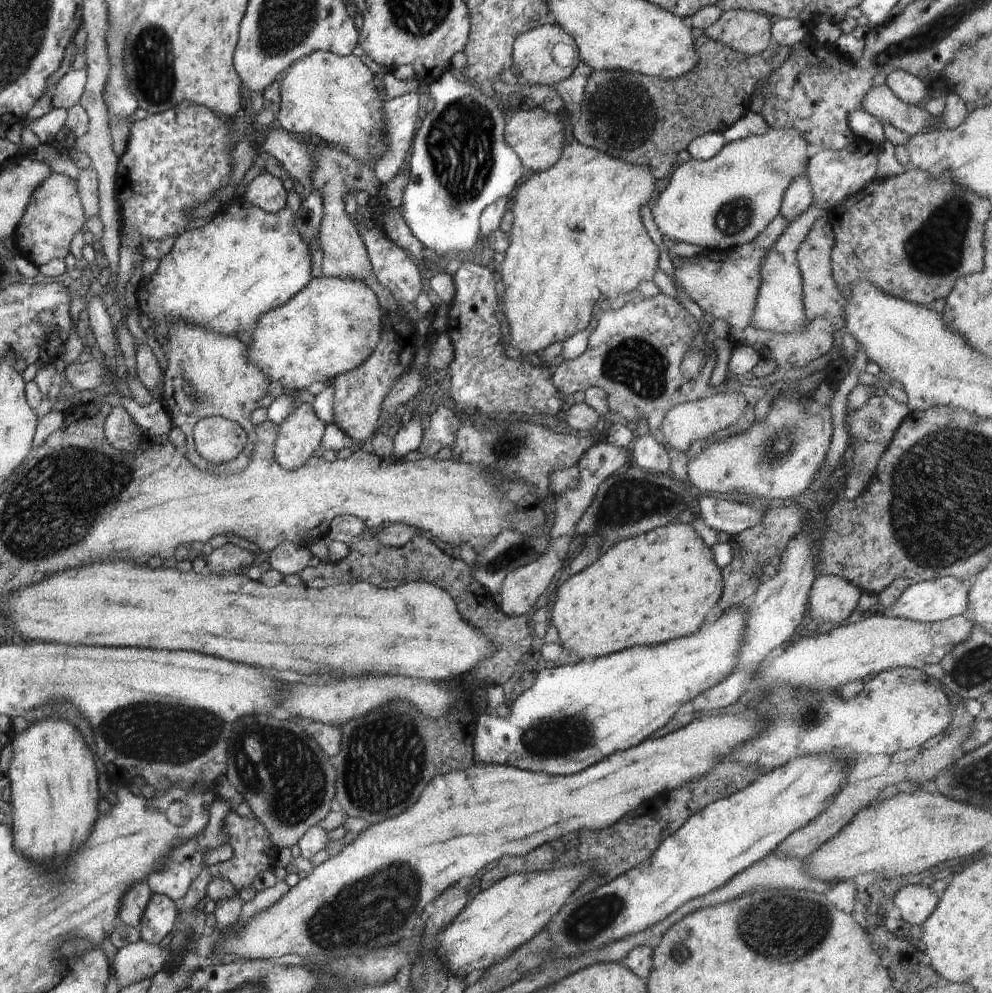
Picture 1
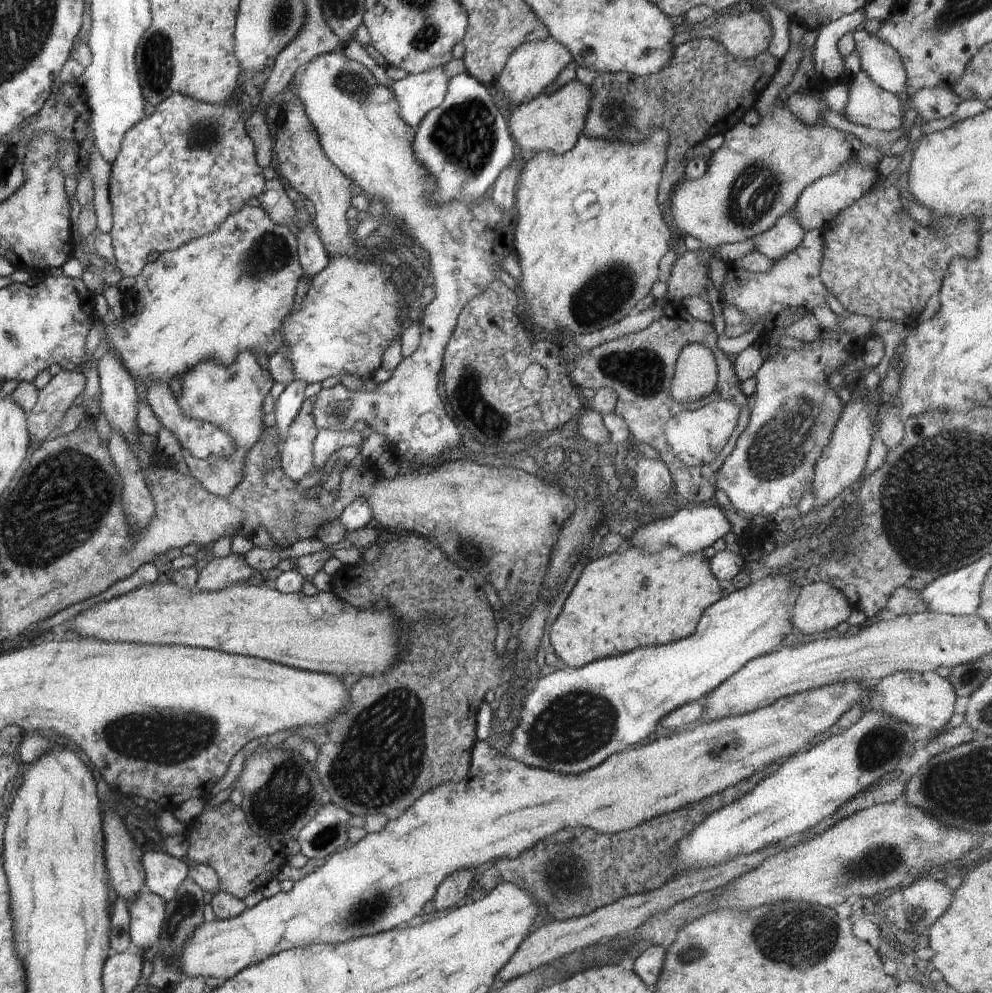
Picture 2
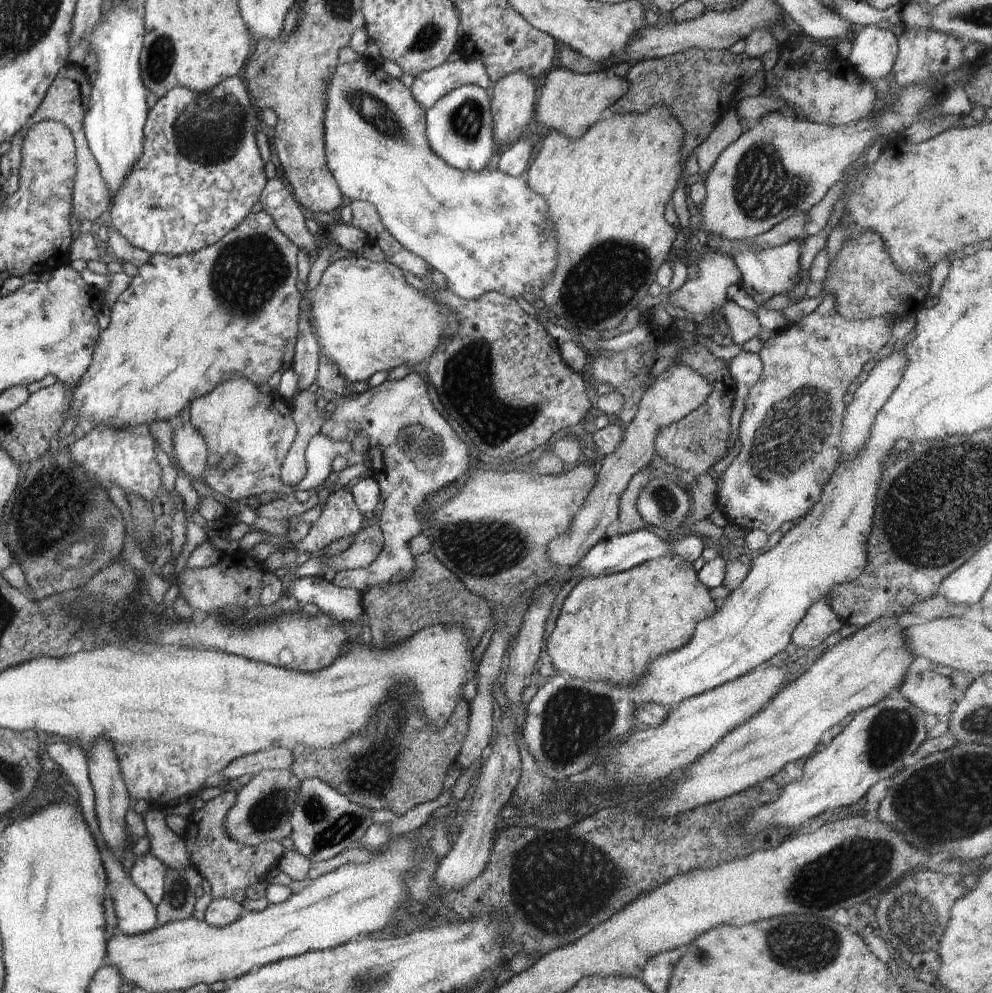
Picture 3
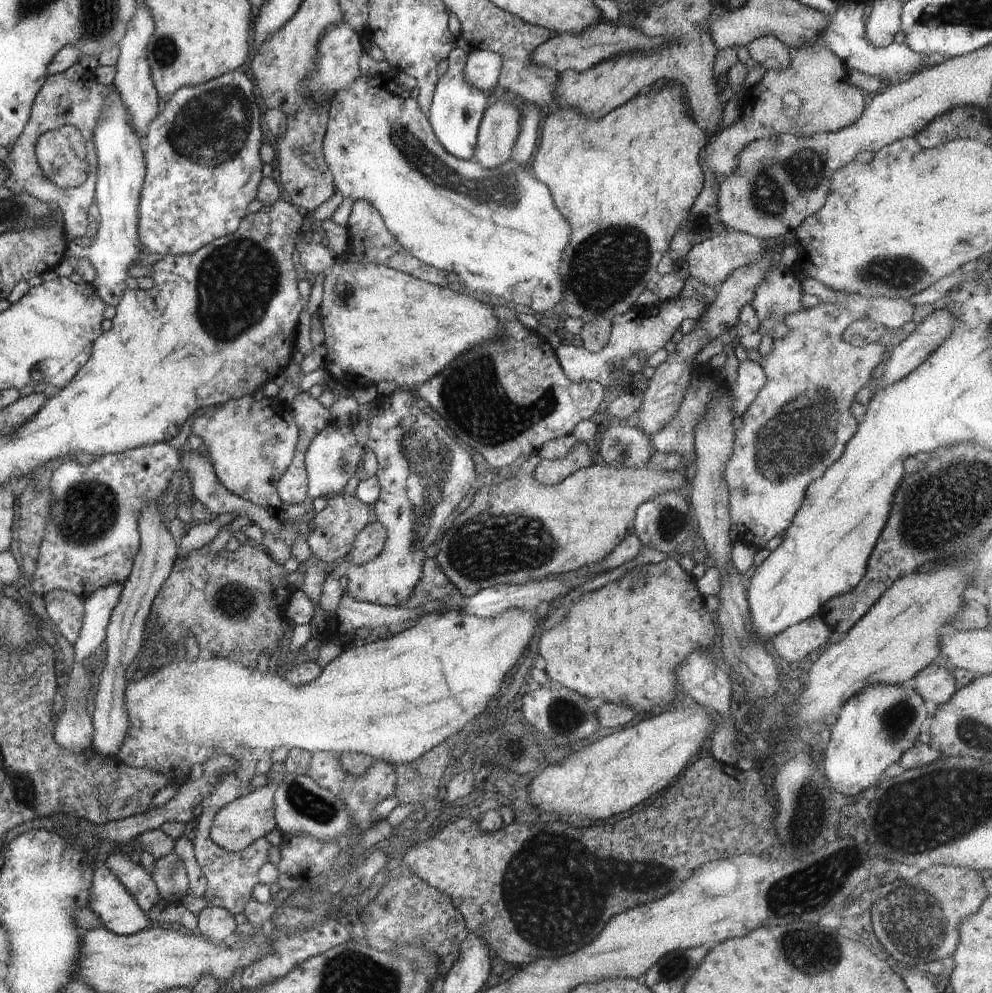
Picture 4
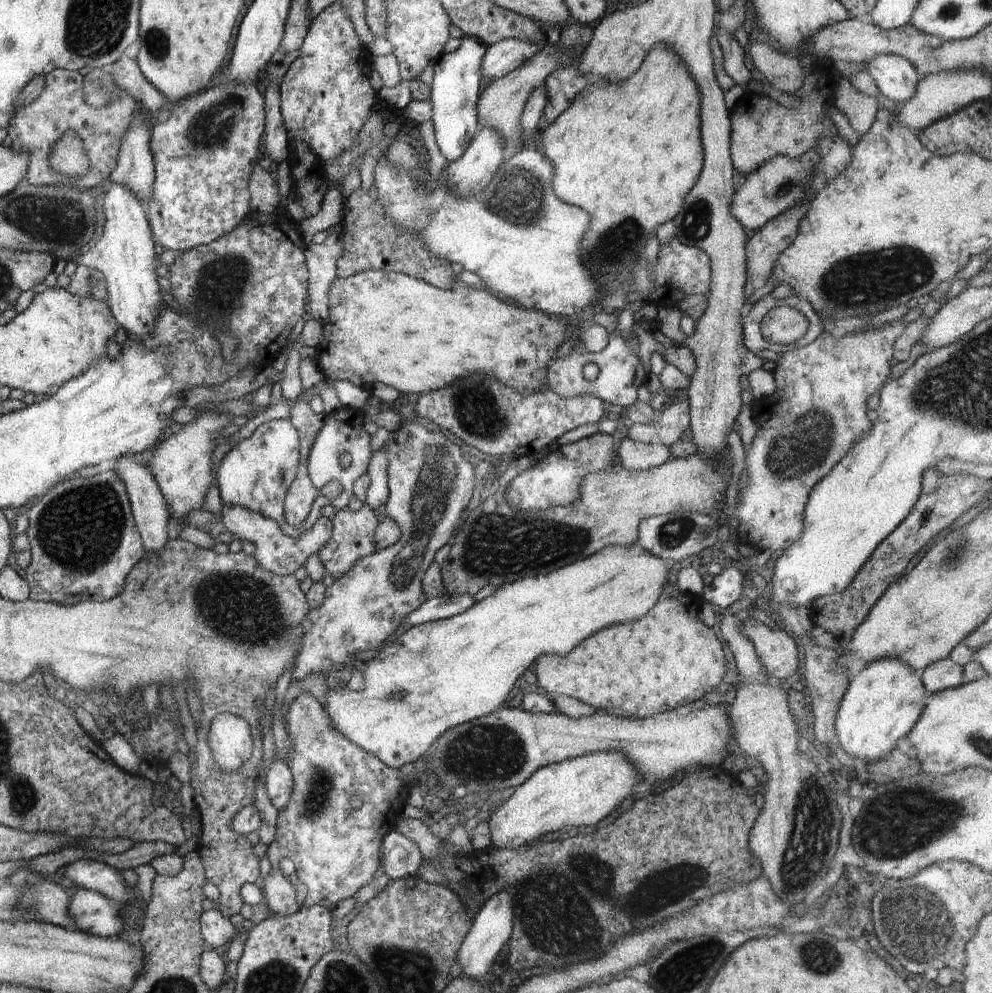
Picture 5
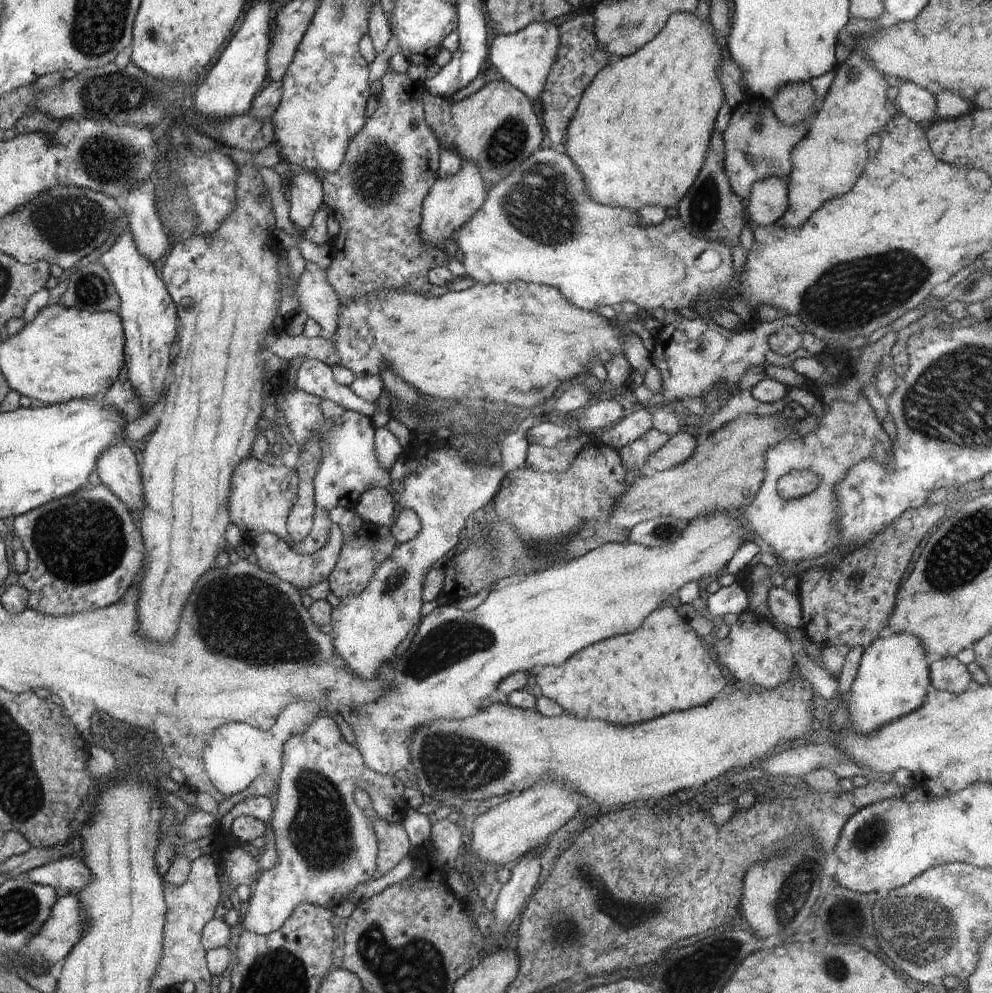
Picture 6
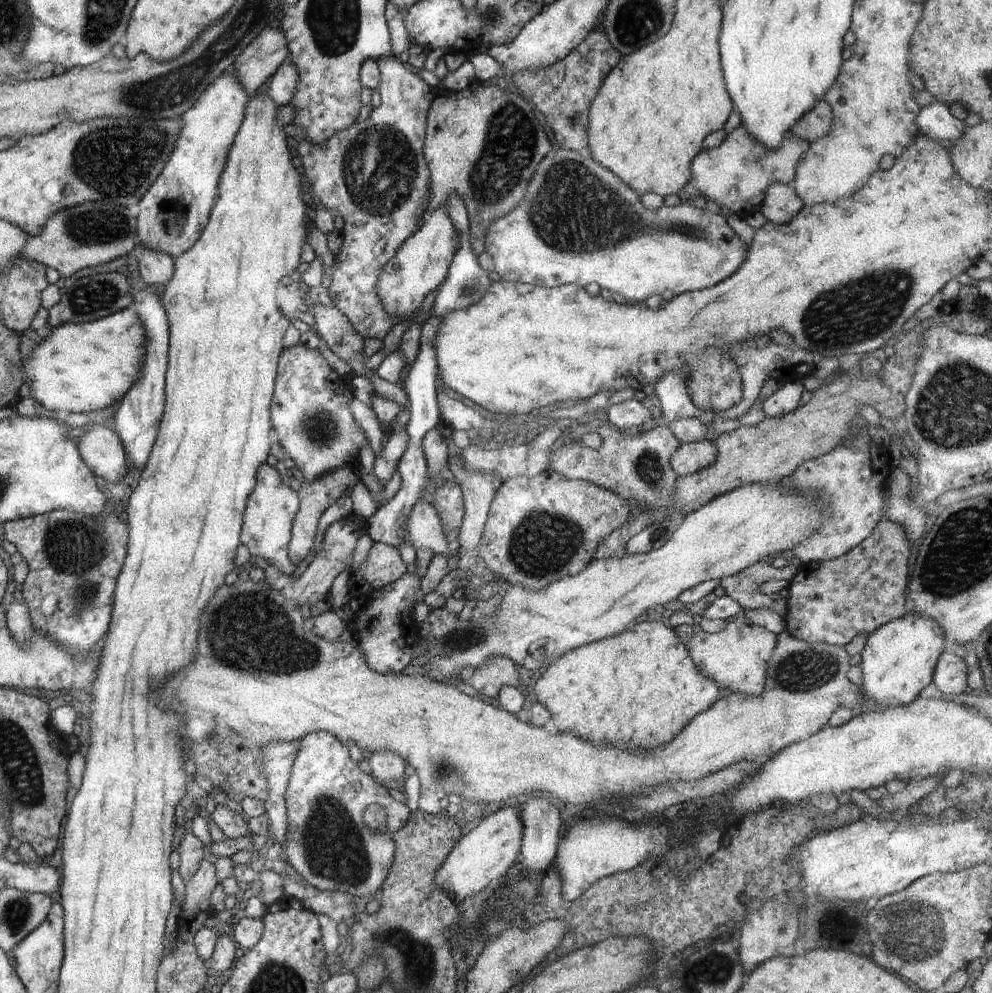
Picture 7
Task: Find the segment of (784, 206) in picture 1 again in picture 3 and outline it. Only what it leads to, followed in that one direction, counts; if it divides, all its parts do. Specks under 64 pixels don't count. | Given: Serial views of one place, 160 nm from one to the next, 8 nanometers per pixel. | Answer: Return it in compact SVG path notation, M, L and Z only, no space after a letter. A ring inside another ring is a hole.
M790 241L776 248L762 249L757 253L751 249L743 249L734 253L732 258L740 271L740 286L746 290L746 294L759 306L767 304L772 296L778 296L781 292L788 292L799 282L800 269L800 241Z

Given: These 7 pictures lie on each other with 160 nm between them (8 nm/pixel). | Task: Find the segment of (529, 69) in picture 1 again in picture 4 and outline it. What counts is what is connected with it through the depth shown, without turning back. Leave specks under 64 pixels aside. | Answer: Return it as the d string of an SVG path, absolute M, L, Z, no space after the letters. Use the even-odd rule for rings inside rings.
M507 94L484 111L470 161L491 169L511 160L521 120L521 101Z

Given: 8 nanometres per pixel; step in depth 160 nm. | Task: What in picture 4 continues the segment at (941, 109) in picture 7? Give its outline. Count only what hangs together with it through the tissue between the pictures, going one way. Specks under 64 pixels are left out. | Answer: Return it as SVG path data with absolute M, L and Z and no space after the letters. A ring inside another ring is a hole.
M840 2L840 8L829 15L829 26L821 34L823 43L842 61L847 71L856 71L860 74L876 77L884 84L894 84L908 78L914 72L948 60L946 55L917 53L908 45L893 41L885 47L875 47L865 35L864 18L869 10L869 5L864 2Z

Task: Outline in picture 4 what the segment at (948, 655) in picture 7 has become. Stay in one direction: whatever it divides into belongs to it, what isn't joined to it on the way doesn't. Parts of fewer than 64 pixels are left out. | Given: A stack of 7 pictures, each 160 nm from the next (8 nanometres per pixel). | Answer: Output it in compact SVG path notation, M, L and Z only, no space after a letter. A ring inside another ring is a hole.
M933 663L918 672L910 685L925 701L932 702L933 707L944 704L957 691L954 673Z

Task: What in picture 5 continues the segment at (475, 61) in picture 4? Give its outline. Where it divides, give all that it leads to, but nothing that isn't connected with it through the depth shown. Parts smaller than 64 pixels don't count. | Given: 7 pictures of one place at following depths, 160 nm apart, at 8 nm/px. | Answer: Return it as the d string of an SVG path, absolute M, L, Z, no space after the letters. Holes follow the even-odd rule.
M507 38L499 43L488 45L481 64L481 73L484 78L488 77L492 80L506 76L524 63L528 63L534 55L547 46L546 39L533 43L517 38Z

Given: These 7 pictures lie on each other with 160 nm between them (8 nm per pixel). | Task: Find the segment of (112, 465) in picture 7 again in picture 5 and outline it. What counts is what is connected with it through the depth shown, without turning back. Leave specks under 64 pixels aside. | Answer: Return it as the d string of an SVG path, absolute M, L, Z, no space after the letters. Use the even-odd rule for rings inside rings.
M124 455L116 460L113 471L122 481L126 489L131 511L140 533L143 547L146 553L157 553L164 548L166 541L173 537L172 522L169 518L169 510L165 500L162 498L157 482L154 480L151 472L146 467L138 463L133 455Z

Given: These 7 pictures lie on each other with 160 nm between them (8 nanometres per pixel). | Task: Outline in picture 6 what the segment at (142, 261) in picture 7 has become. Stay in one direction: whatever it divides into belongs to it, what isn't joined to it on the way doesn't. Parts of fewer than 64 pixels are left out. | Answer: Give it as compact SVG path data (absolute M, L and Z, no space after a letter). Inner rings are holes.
M152 182L135 186L133 190L126 194L126 200L118 200L118 204L126 212L127 224L140 256L153 264L168 252L171 241L157 215L157 200Z

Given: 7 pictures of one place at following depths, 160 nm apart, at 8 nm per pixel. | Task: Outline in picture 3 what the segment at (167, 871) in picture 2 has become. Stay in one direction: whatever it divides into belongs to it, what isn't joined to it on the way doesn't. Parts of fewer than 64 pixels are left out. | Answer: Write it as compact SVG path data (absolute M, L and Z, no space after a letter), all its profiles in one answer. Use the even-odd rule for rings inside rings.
M150 852L139 855L130 869L131 881L157 908L164 896L165 874L169 868Z

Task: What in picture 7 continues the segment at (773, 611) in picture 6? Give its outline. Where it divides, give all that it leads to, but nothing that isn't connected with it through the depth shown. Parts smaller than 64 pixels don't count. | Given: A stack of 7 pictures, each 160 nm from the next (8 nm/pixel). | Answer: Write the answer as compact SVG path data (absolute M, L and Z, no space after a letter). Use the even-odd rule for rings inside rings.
M788 556L788 564L777 569L765 561L745 568L742 572L731 577L720 579L720 586L732 600L737 601L743 612L752 609L771 608L780 617L784 618L787 610L787 600L778 599L776 596L759 591L759 584L768 580L787 580L797 573L798 566L792 562L792 557Z

